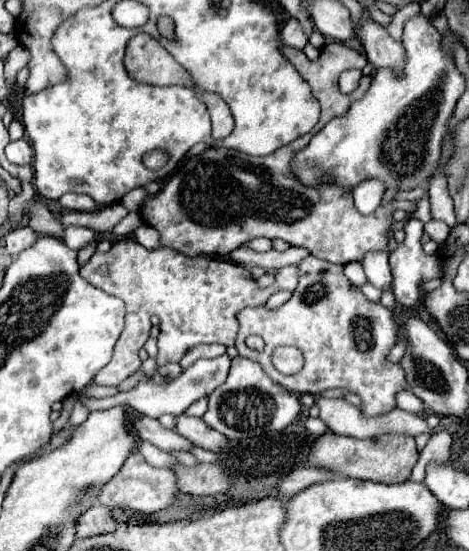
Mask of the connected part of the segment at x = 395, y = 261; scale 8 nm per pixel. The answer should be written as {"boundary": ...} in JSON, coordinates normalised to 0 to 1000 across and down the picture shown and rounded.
{"boundary":[[[872,397],[864,408],[864,437],[846,445],[838,459],[829,459],[829,481],[834,481],[834,499],[838,499],[838,532],[851,554],[864,561],[889,561],[902,550],[902,532],[898,532],[898,510],[932,506],[940,503],[940,470],[936,466],[915,466],[898,452],[898,426],[902,426],[902,405],[893,397]]]}

